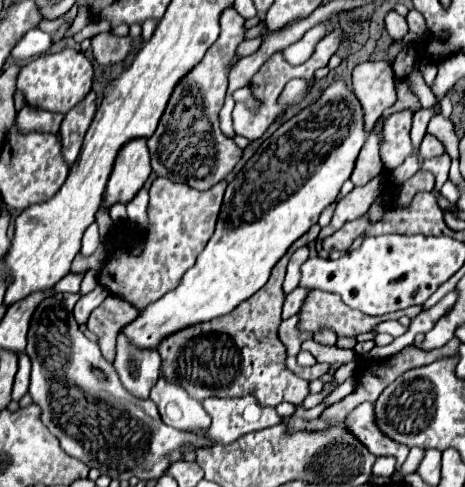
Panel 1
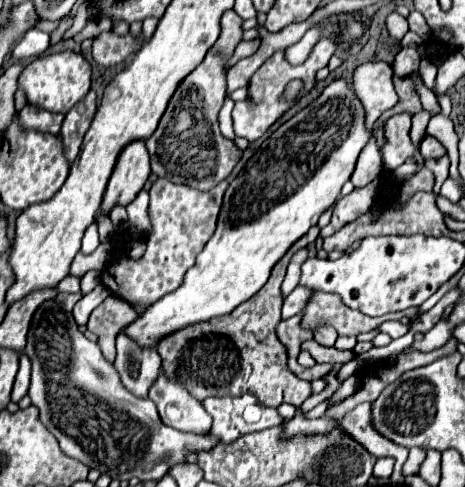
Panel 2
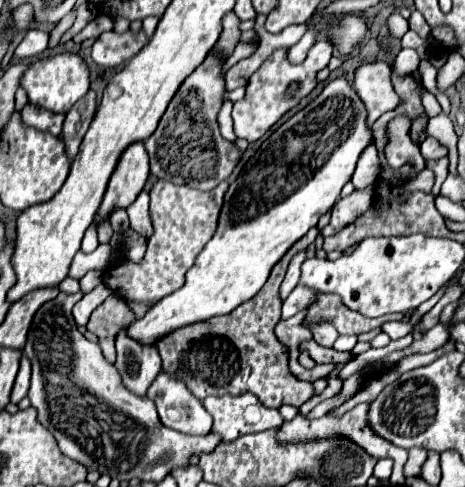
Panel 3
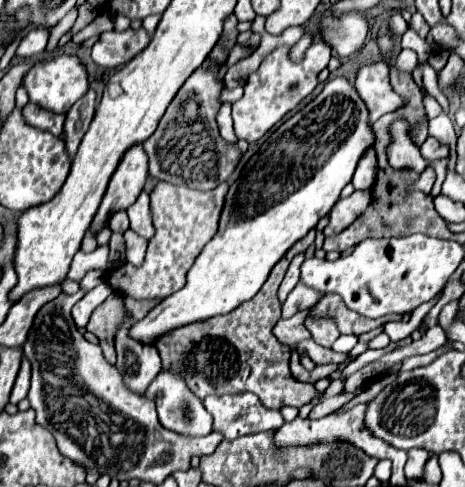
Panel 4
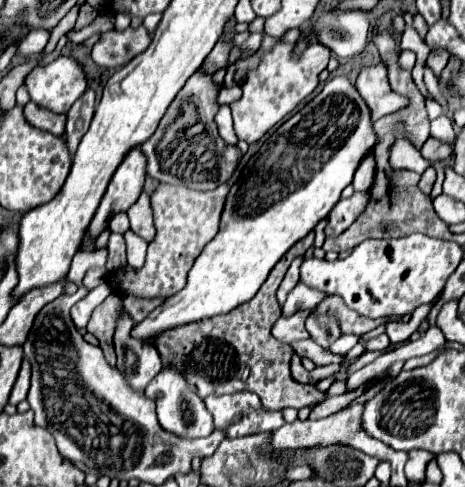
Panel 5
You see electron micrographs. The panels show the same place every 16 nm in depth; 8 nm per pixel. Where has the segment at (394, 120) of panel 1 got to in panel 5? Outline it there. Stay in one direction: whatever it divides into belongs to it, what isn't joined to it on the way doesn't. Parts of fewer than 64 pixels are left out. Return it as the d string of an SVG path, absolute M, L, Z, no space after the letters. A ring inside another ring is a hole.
M402 136L396 140L396 144L390 150L390 164L392 168L414 170L418 174L424 174L424 170L432 166L432 162L422 158L422 154L416 152L412 144L408 144L408 140L402 140Z

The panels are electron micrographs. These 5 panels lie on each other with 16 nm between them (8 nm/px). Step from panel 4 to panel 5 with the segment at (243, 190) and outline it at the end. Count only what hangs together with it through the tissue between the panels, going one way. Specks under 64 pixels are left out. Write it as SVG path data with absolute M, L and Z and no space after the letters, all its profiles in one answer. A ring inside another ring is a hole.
M346 76L330 78L322 92L314 96L302 110L298 110L290 120L286 120L250 158L242 178L230 188L226 208L222 212L220 232L210 240L204 252L198 256L196 264L188 274L188 282L182 292L170 296L162 306L158 306L146 320L132 328L132 336L140 340L152 340L156 334L218 314L228 314L236 306L248 302L264 284L274 264L302 238L306 238L314 226L324 220L330 210L340 200L342 190L352 184L358 164L368 156L378 144L374 132L368 104L358 94L356 86L350 84Z

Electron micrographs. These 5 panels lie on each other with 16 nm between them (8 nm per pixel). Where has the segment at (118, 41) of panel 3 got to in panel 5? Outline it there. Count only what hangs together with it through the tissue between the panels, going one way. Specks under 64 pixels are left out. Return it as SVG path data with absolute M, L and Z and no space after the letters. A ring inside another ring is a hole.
M144 26L126 28L122 32L110 30L100 36L92 48L92 60L104 68L120 68L150 44L150 32Z

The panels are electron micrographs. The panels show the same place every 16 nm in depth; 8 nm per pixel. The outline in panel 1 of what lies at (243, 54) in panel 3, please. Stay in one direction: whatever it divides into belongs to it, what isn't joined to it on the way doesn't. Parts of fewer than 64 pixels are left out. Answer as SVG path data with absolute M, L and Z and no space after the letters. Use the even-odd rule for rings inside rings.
M258 36L254 39L244 40L237 48L236 57L233 59L233 63L236 63L239 59L252 55L262 43L262 36Z

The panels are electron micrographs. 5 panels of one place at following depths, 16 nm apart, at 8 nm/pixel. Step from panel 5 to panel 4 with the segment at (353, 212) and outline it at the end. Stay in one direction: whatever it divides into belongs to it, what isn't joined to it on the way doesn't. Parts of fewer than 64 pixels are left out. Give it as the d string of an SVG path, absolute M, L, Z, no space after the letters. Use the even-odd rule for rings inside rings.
M368 188L362 192L354 192L348 198L340 198L330 211L329 223L324 228L324 234L334 236L334 234L340 234L344 228L348 228L364 212L364 208L368 206L368 200L372 200L370 196L372 192Z

